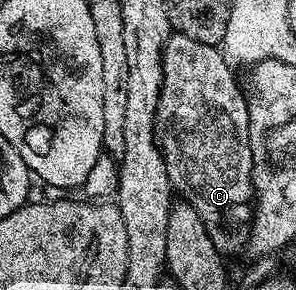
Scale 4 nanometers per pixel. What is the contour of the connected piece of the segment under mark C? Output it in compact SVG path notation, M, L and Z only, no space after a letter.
M170 34L161 53L161 92L157 102L157 146L165 158L174 192L193 206L218 251L228 253L246 246L246 231L253 218L253 158L249 144L249 102L220 50L186 35Z

